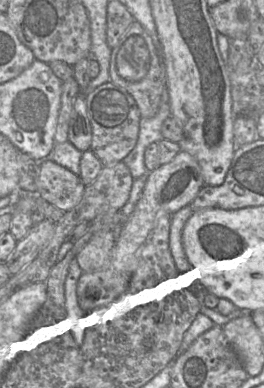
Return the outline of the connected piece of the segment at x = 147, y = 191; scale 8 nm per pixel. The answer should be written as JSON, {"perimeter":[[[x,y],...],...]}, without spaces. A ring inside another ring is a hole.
{"perimeter":[[[185,151],[177,154],[170,163],[149,172],[139,201],[120,229],[109,266],[93,273],[83,273],[77,282],[77,301],[85,312],[103,307],[128,292],[139,254],[147,244],[159,218],[164,215],[172,216],[178,210],[190,205],[204,186],[203,175],[197,160]]]}

